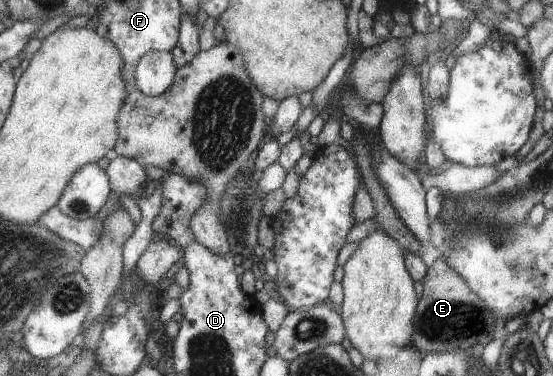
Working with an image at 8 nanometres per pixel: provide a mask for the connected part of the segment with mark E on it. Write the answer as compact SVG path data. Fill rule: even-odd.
M438 257L426 268L421 284L423 290L416 305L415 332L412 333L412 344L420 352L470 350L474 345L484 347L493 339L495 315L442 258Z

